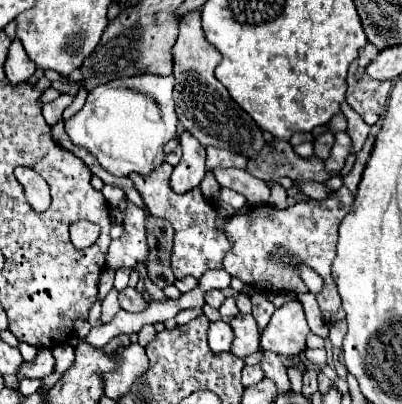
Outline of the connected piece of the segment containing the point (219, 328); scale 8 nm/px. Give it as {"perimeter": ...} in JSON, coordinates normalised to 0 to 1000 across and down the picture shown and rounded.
{"perimeter":[[[535,795],[520,804],[515,819],[515,849],[530,869],[550,874],[550,869],[570,869],[575,864],[575,844],[580,844],[580,814],[570,800],[560,795]]]}

